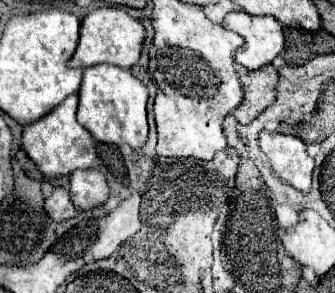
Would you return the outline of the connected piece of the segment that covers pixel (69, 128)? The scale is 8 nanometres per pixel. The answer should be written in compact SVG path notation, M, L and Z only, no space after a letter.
M69 95L63 103L59 103L53 111L43 115L41 119L23 127L23 149L35 161L39 171L45 177L61 177L71 175L75 169L89 169L97 157L95 139L87 133L83 125L75 119L77 111L77 95Z

